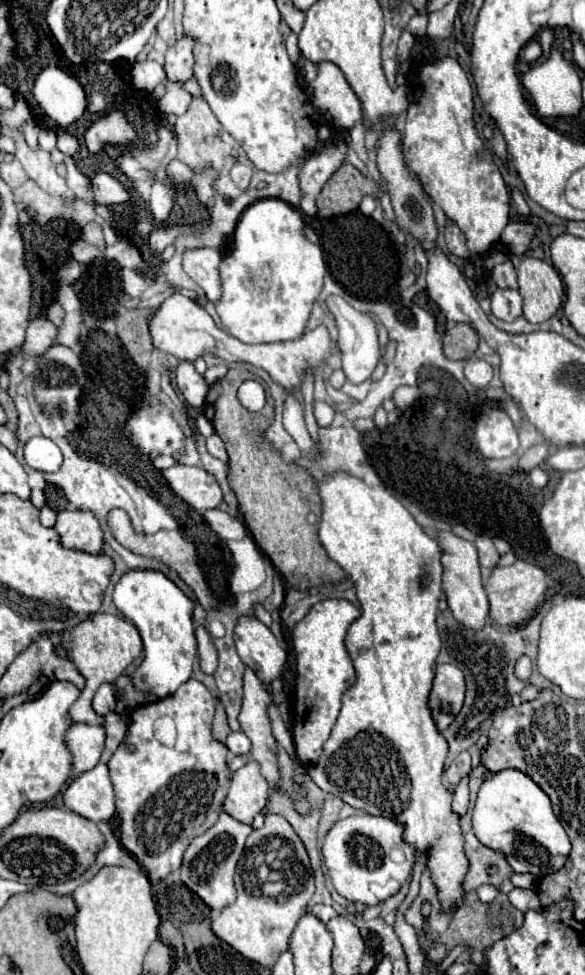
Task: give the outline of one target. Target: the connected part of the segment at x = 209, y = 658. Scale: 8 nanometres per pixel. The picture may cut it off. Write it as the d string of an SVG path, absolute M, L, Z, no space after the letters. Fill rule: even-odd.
M196 625L196 641L198 641L198 659L200 659L200 667L204 673L212 675L216 671L216 663L218 663L218 655L216 655L216 647L212 647L212 639L208 635L208 631L202 625Z

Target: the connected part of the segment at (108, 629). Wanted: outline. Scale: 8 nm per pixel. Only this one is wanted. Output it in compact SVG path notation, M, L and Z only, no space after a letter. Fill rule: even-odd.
M94 613L86 621L78 623L74 629L60 633L58 643L68 653L68 659L76 665L78 673L86 679L86 685L84 685L80 697L70 707L72 723L104 725L104 717L96 714L96 711L92 709L92 697L104 681L116 681L122 675L122 671L132 663L132 659L140 657L140 637L138 637L136 627L132 627L132 623L128 623L126 619L120 619L116 615Z

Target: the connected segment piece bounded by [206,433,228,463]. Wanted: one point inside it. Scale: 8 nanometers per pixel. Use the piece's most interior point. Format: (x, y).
(215, 446)

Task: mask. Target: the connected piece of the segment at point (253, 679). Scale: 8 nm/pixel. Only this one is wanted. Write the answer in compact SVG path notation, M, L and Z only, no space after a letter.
M246 667L244 669L244 697L242 697L242 709L238 713L240 729L246 733L246 737L252 741L250 757L260 765L260 771L264 779L270 785L276 785L280 775L276 767L276 739L272 737L270 721L268 721L268 695L264 695L262 681L256 677L256 673Z

